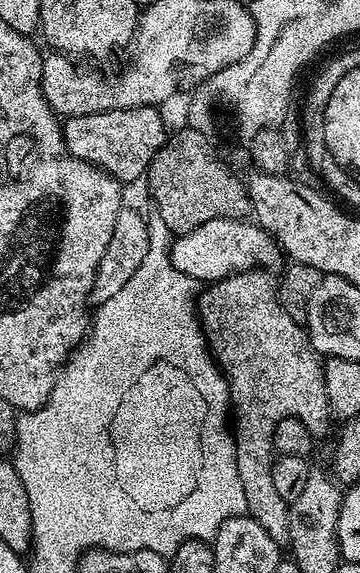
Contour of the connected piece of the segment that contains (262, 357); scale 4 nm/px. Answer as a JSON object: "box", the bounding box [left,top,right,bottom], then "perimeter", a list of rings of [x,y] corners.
{"box":[197,271,333,546],"perimeter":[[[270,271],[239,272],[208,283],[198,293],[197,315],[208,349],[229,389],[237,478],[241,478],[241,490],[245,490],[246,515],[261,522],[275,544],[287,546],[289,518],[285,515],[284,501],[259,500],[259,459],[263,452],[272,451],[271,439],[277,422],[297,418],[305,422],[315,437],[323,438],[331,428],[333,417],[325,386],[324,361],[311,345],[306,327],[286,314],[278,298],[278,288]]]}

